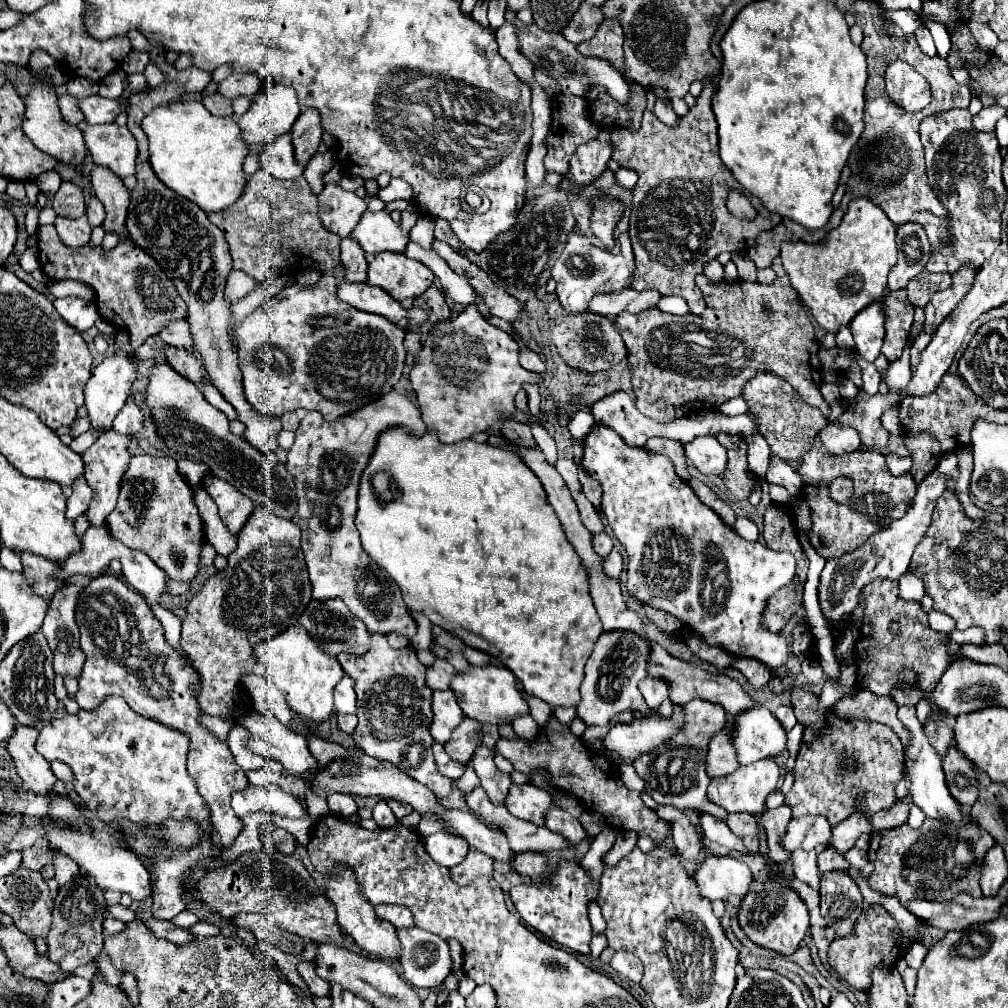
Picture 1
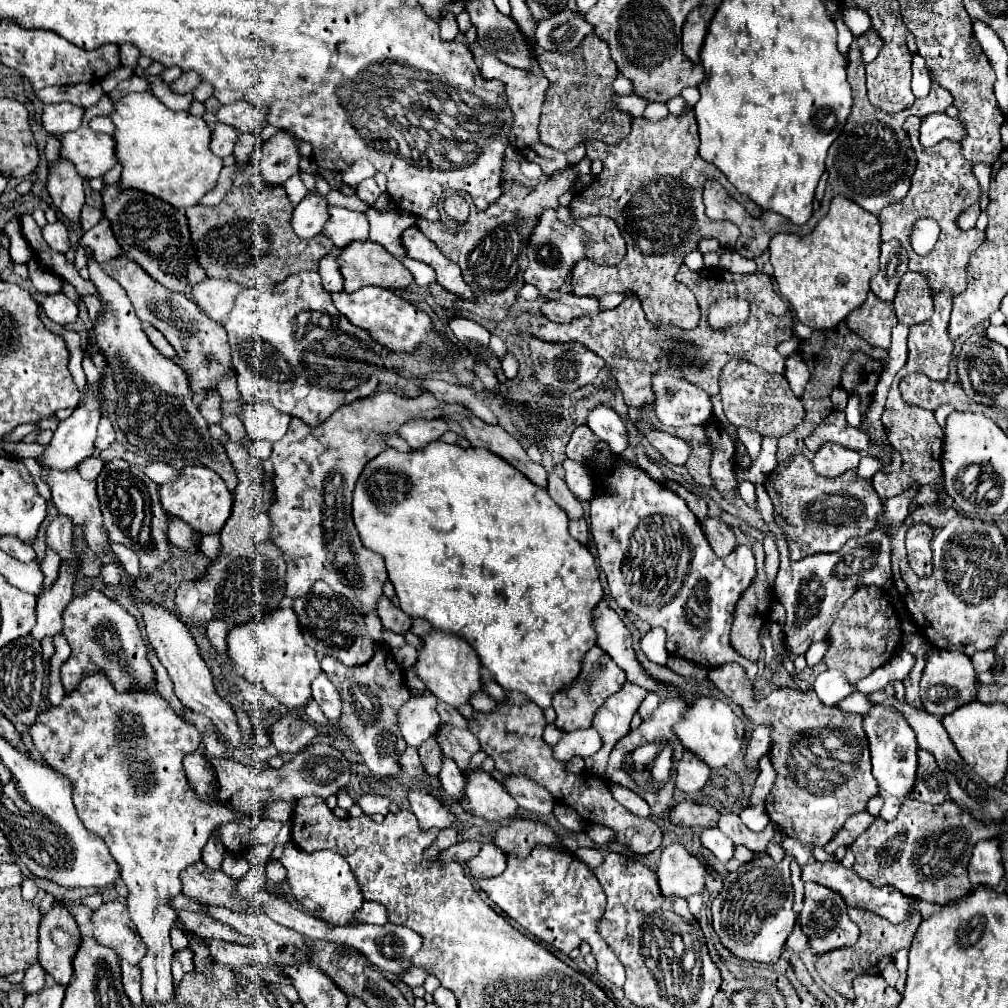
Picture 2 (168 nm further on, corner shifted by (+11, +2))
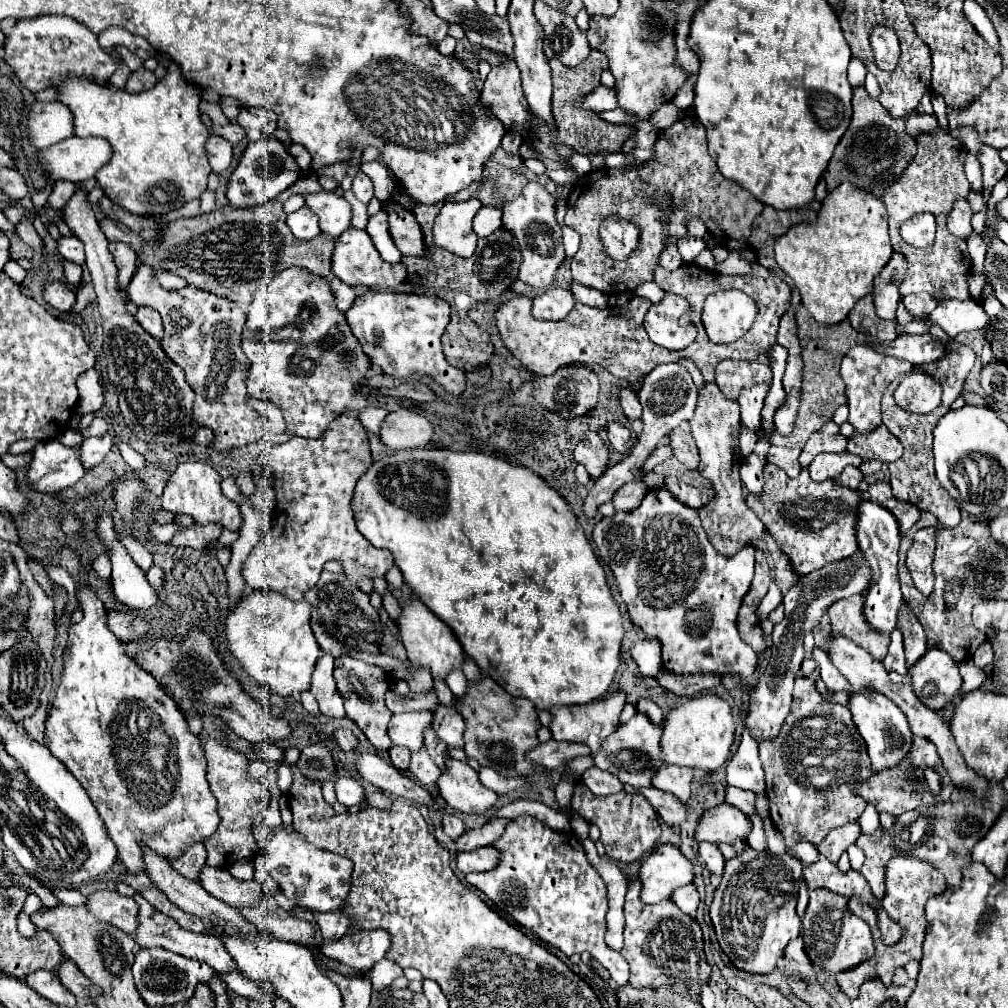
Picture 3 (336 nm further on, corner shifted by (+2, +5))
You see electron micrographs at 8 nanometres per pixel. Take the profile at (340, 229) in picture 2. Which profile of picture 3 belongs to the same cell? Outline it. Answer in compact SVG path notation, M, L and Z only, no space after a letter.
M321 191L315 195L305 195L305 203L315 215L319 215L319 227L325 235L337 239L345 229L353 227L353 209L343 197L337 197L329 191Z

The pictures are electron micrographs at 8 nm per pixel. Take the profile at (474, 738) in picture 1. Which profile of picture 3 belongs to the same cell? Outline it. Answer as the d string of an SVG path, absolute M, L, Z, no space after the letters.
M419 749L415 753L411 753L411 765L409 765L409 773L415 777L415 781L427 789L435 787L437 779L441 777L441 769L435 765L435 761L429 757L429 753L425 749Z

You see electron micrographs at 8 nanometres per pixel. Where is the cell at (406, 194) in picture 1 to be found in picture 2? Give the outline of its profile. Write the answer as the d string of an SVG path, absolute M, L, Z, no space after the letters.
M374 178L362 180L354 190L356 190L356 196L358 196L362 202L366 202L368 206L372 206L372 204L376 202L376 198L380 196L380 190L378 190L378 186L376 186Z

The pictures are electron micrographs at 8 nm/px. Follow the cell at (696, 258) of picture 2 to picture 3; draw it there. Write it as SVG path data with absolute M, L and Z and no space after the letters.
M685 235L685 237L677 243L677 249L679 249L679 253L681 253L683 261L693 263L693 259L695 259L703 249L707 249L707 243L705 243L703 239L699 239L699 237Z

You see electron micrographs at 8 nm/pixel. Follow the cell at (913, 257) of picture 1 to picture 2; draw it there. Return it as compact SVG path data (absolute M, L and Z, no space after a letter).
M884 242L880 246L880 270L870 280L872 292L884 302L892 302L898 290L898 282L906 272L908 272L906 250L900 246L900 242Z

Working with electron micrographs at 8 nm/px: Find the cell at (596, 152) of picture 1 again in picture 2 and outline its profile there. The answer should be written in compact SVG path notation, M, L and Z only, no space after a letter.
M568 166L562 172L556 172L546 182L536 184L536 188L520 190L504 190L504 194L494 200L486 210L478 210L474 204L470 204L470 220L460 234L450 234L446 238L448 226L442 226L442 216L436 222L430 222L426 218L416 218L416 226L422 234L426 234L438 250L448 256L448 260L456 262L462 270L464 280L474 292L474 300L462 300L462 298L446 298L446 292L432 292L434 302L444 310L468 310L478 314L480 318L492 318L492 320L504 320L508 316L508 308L518 296L518 290L524 286L524 270L528 268L528 238L532 232L532 226L536 226L536 218L544 208L558 210L558 198L568 192L568 188L576 182L578 174Z

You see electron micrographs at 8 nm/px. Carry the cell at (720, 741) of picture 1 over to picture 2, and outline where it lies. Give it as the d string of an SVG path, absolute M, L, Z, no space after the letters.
M686 752L678 762L674 784L678 790L686 794L694 794L706 784L708 776L710 776L708 766L704 766L704 762L700 762L698 758L692 758L692 754Z

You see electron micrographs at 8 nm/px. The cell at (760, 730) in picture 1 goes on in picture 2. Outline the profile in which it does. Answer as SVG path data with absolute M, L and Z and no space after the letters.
M714 696L696 698L688 706L682 720L674 724L672 732L688 752L692 752L712 770L726 766L732 758L742 754L744 750L744 722L732 712L732 708L726 702Z

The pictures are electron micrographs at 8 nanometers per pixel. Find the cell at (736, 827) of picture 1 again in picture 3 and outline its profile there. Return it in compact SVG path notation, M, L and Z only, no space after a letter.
M639 789L641 795L645 795L653 809L657 811L657 815L661 815L661 819L671 825L671 827L677 827L681 825L685 819L687 819L687 813L689 813L689 807L687 803L681 803L675 795L669 795L667 791L661 791L661 789Z

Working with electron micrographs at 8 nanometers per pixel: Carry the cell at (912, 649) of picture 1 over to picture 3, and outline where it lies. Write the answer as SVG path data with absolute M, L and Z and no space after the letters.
M853 595L841 599L839 603L833 603L829 607L831 637L845 635L847 639L853 639L859 647L869 651L869 655L883 661L889 647L889 633L873 631L873 627L865 623L863 605L865 605L865 595Z

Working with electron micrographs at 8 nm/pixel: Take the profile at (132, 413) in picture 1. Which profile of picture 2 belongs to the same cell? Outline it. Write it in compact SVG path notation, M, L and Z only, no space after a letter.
M102 416L100 424L98 424L98 438L96 438L94 448L96 450L106 450L114 442L114 438L116 438L116 434L114 434L114 428L112 428L110 420Z

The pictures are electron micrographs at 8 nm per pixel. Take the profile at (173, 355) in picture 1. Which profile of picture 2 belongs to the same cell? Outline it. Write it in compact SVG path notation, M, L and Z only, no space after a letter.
M146 324L144 326L144 330L146 330L146 336L148 336L148 340L152 342L152 346L160 352L160 354L164 354L166 358L174 358L176 356L176 352L172 350L172 346L168 344L168 340L154 328L154 326L150 326L150 324Z

